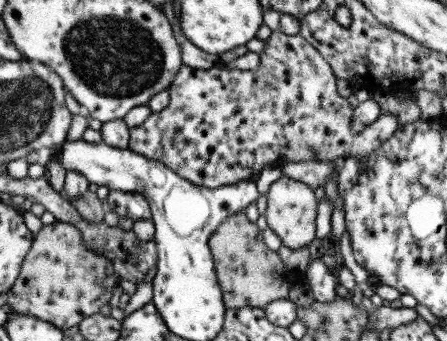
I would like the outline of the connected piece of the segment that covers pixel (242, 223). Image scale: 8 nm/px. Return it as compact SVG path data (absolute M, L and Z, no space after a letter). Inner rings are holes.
M245 211L228 215L220 226L216 227L216 231L211 234L209 239L209 248L213 255L217 279L223 294L223 301L227 308L244 308L258 307L263 309L272 301L284 299L289 300L290 290L302 282L306 281L305 272L288 269L284 265L284 261L280 259L280 255L274 250L270 250L263 240L263 230L261 230L256 222L248 219Z

